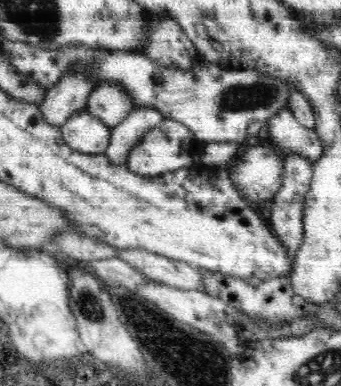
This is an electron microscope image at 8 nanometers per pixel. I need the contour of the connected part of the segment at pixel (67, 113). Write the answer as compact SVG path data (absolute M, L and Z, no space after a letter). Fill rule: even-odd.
M81 73L61 78L59 85L47 91L43 103L39 106L41 118L46 125L59 129L77 111L86 109L88 97L93 89L90 78Z

